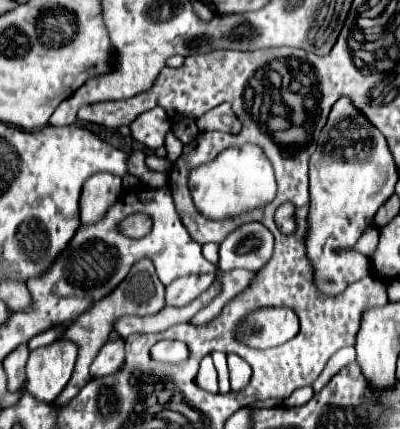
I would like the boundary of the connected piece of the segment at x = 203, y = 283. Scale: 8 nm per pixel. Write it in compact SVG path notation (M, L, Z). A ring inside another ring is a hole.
M190 274L166 286L168 306L186 306L214 282L214 274Z

